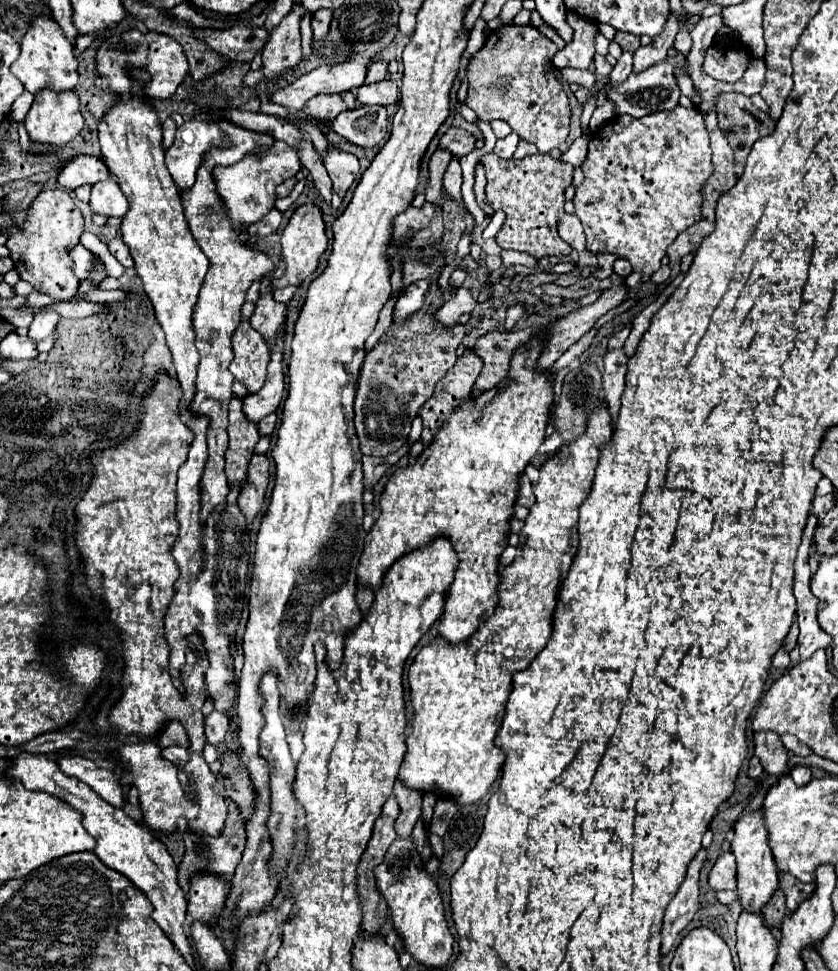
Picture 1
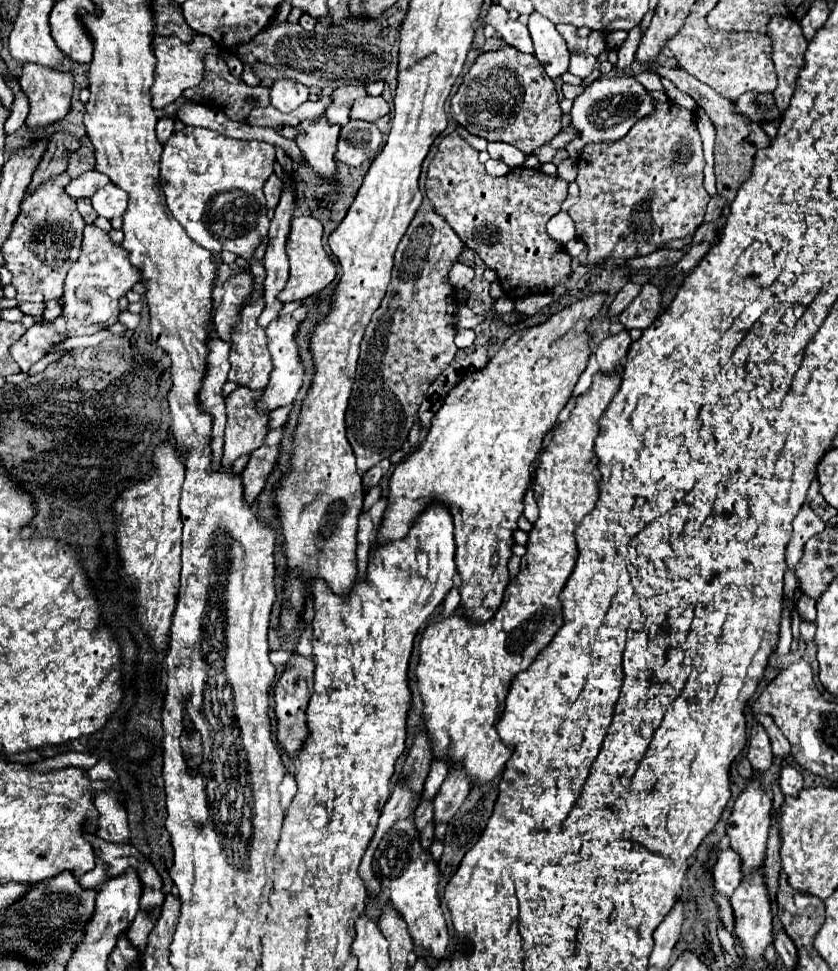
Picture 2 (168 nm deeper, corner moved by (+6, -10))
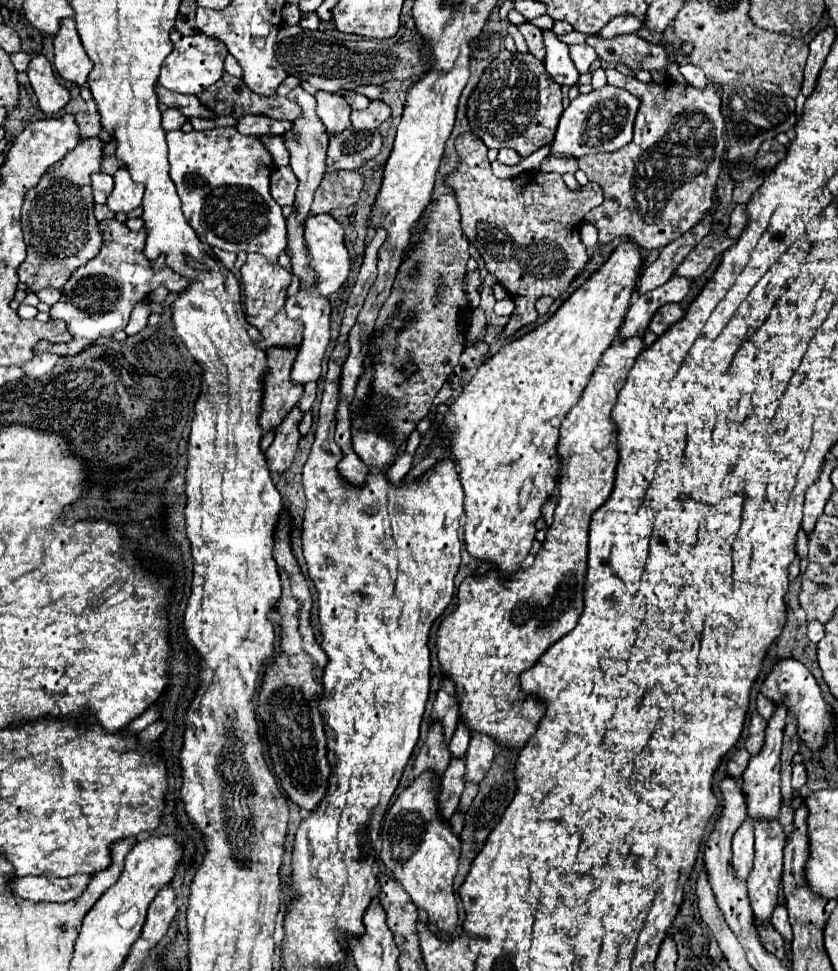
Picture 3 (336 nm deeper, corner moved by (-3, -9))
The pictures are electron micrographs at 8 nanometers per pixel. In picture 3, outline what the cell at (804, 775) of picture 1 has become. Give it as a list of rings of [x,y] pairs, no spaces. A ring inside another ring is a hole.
[[[794,764],[792,766],[792,788],[800,790],[806,784],[806,770],[804,764]]]

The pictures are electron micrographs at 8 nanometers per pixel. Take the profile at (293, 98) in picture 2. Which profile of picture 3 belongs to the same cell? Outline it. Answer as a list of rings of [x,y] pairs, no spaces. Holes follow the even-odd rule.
[[[294,88],[288,94],[290,100],[294,100],[298,106],[302,106],[302,122],[294,122],[292,130],[286,132],[284,142],[286,148],[290,152],[290,168],[294,172],[294,176],[298,178],[298,192],[296,192],[296,204],[298,204],[298,218],[306,220],[310,206],[312,206],[312,198],[314,198],[314,190],[318,188],[318,182],[322,180],[324,172],[326,172],[326,148],[328,148],[328,136],[326,136],[326,128],[320,124],[316,112],[314,112],[314,96],[308,94],[304,88]],[[294,130],[298,130],[302,142],[290,142],[290,134],[294,134]]]

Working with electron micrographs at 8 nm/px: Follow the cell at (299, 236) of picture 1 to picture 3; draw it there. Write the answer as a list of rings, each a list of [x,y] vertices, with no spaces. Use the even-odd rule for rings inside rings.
[[[330,214],[306,218],[306,242],[318,272],[318,290],[324,296],[336,292],[348,278],[350,254],[344,246],[344,230]]]

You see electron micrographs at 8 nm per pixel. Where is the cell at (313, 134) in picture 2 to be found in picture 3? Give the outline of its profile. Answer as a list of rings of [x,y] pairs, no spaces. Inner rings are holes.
[[[302,82],[300,86],[316,98],[316,114],[320,116],[326,130],[340,134],[342,130],[350,128],[350,106],[344,100],[342,92],[322,92],[308,82]]]

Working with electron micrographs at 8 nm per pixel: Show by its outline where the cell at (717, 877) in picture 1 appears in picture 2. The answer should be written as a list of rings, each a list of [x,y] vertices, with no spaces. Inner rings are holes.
[[[725,847],[713,865],[713,887],[717,893],[731,897],[741,879],[741,859],[731,847]]]

